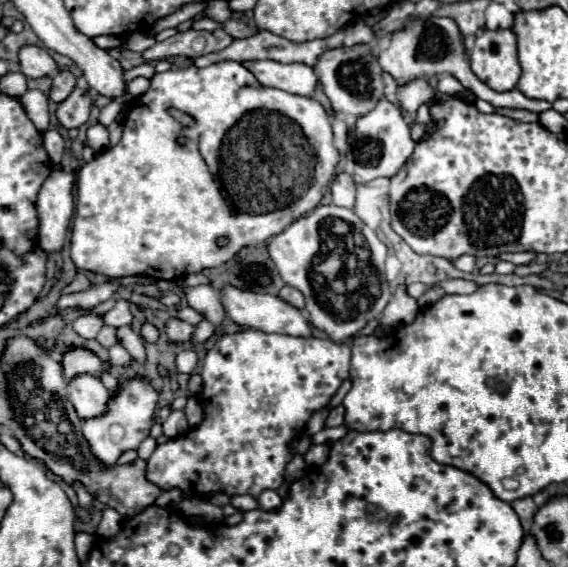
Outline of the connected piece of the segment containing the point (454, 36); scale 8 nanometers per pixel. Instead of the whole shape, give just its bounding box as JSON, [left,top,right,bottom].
[378,18,552,112]

